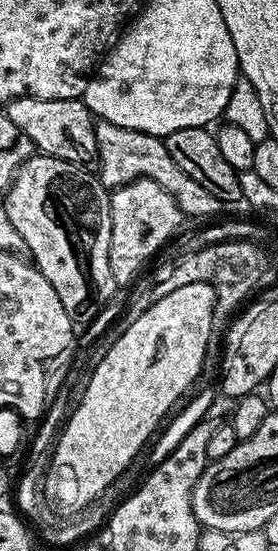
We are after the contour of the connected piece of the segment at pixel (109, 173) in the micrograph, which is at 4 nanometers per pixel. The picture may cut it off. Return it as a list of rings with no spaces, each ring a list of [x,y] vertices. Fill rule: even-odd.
[[[98,120],[94,133],[98,143],[96,175],[107,190],[119,188],[133,180],[151,180],[156,182],[156,186],[172,194],[183,217],[210,216],[213,212],[223,211],[222,201],[208,194],[208,190],[204,190],[200,182],[192,182],[192,178],[188,178],[188,174],[184,174],[184,170],[176,166],[172,154],[168,154],[163,137],[144,134],[140,130],[128,130],[124,126],[112,126],[112,122],[107,120]]]

